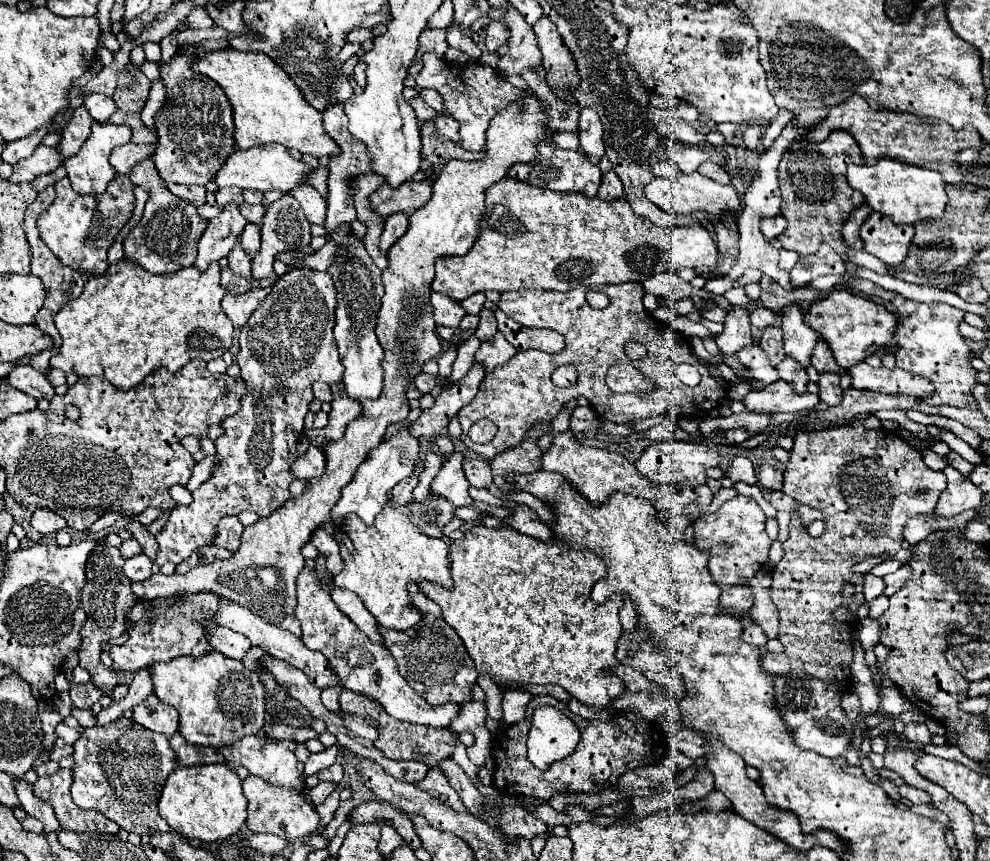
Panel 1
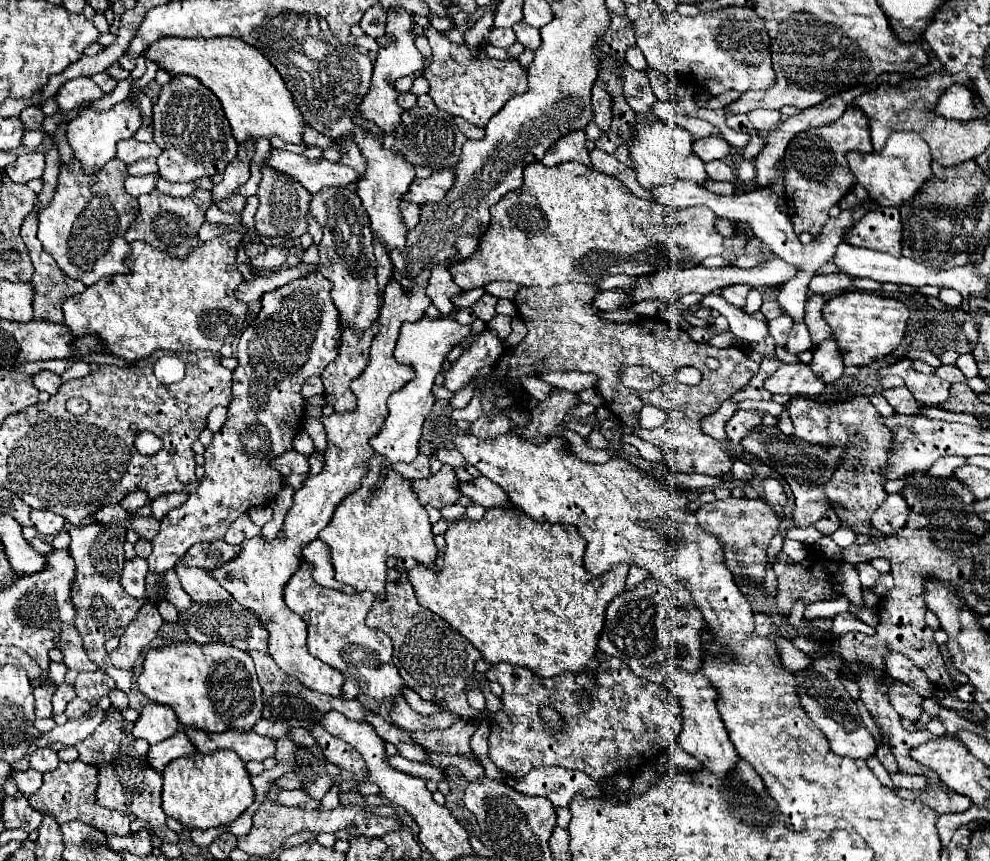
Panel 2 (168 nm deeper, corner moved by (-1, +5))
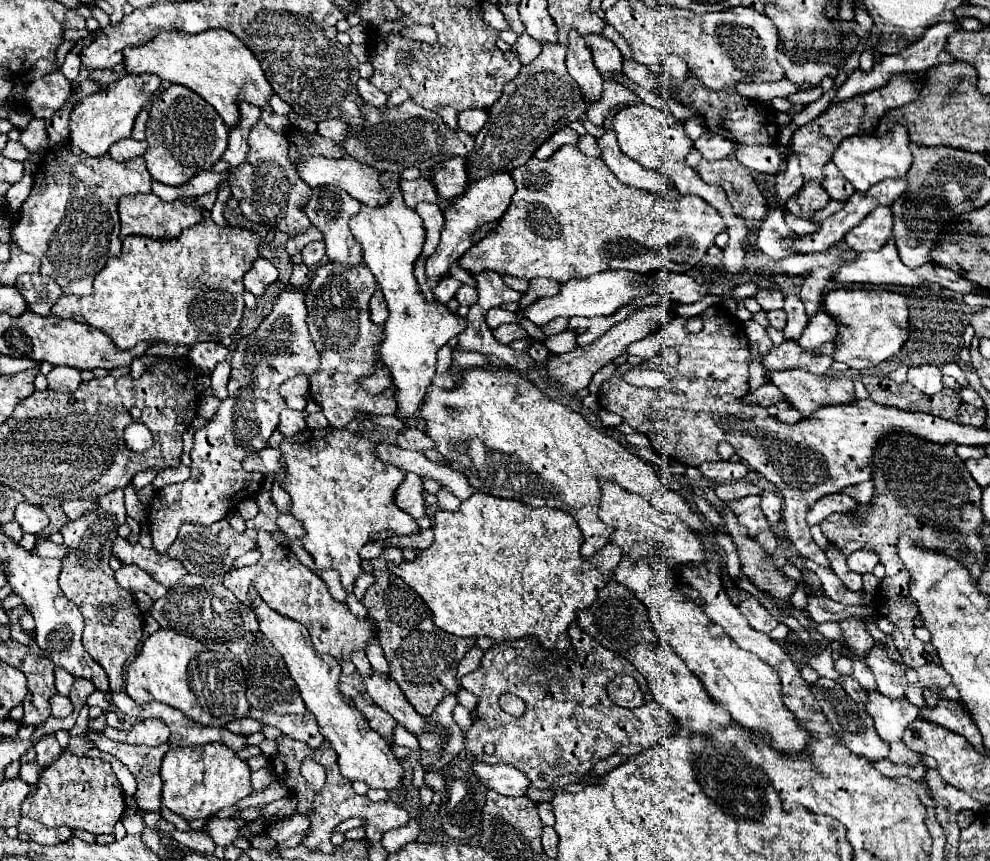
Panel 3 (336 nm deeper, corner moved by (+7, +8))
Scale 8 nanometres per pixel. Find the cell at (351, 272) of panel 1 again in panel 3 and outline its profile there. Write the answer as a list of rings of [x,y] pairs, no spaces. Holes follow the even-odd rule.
[[[320,187],[320,189],[312,189],[312,199],[308,201],[308,205],[304,207],[304,213],[308,215],[310,223],[316,225],[322,233],[324,233],[324,243],[326,243],[326,255],[330,261],[338,261],[346,267],[356,267],[362,259],[360,253],[360,243],[352,237],[350,229],[348,229],[348,221],[360,211],[360,201],[348,197],[348,193],[344,193],[342,189],[336,187]]]

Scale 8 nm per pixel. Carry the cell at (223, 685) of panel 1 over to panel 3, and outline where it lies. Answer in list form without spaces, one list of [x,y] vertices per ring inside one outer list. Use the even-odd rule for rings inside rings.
[[[162,627],[142,643],[138,657],[128,663],[124,689],[136,703],[166,703],[200,725],[226,727],[250,709],[242,665],[224,643],[196,641],[196,637]]]

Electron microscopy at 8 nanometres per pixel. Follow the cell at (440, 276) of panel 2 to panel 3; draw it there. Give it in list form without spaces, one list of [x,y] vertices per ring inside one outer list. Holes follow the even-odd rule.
[[[496,173],[492,177],[484,177],[484,179],[476,181],[476,185],[472,185],[472,189],[468,189],[462,197],[452,201],[452,209],[448,209],[448,213],[444,213],[444,227],[442,227],[440,245],[434,251],[434,255],[428,257],[428,261],[426,261],[426,275],[428,275],[430,289],[434,289],[434,285],[444,275],[450,273],[450,263],[460,259],[472,247],[470,235],[476,229],[480,229],[484,223],[496,221],[506,213],[514,193],[516,193],[516,183],[512,181],[512,175],[510,173]]]

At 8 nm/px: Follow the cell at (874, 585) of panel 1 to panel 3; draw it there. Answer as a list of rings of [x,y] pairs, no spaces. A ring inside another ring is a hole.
[[[856,551],[848,557],[848,567],[856,573],[872,573],[872,569],[880,563],[880,557],[872,551]]]

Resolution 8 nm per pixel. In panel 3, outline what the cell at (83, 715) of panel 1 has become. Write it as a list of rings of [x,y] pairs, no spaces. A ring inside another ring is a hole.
[[[54,695],[52,699],[50,699],[50,711],[52,711],[52,717],[68,717],[70,713],[72,713],[72,703],[70,703],[70,699],[68,697],[64,697],[64,695]]]

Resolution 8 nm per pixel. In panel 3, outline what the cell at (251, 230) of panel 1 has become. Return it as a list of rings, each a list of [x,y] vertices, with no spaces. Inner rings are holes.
[[[258,257],[252,265],[252,269],[244,275],[244,285],[246,285],[246,291],[260,297],[260,295],[264,295],[266,287],[272,285],[276,279],[278,279],[278,269],[270,261]]]

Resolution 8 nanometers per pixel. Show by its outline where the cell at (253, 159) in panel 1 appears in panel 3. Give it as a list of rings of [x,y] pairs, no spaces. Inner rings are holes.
[[[304,157],[298,165],[296,171],[300,175],[300,179],[310,185],[310,187],[320,187],[320,185],[334,185],[344,189],[350,197],[358,199],[360,203],[374,207],[374,205],[384,205],[388,203],[388,191],[380,181],[380,171],[352,159],[352,157],[344,157],[344,159],[326,159],[326,157]]]

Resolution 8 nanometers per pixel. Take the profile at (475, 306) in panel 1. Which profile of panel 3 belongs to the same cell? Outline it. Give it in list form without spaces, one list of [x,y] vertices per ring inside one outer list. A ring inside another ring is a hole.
[[[446,277],[446,279],[440,281],[440,285],[436,285],[436,289],[432,291],[432,293],[434,293],[434,299],[440,301],[440,303],[448,303],[448,301],[454,297],[454,293],[458,291],[460,285],[462,285],[462,283],[456,281],[454,277]]]

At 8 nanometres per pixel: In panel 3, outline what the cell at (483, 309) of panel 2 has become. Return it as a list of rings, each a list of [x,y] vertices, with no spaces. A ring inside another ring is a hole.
[[[462,285],[458,291],[456,291],[456,299],[460,305],[472,305],[476,301],[476,289],[470,287],[470,285]]]

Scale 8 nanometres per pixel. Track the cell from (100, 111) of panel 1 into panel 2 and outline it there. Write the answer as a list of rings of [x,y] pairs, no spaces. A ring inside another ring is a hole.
[[[74,78],[60,86],[56,100],[60,110],[72,110],[84,102],[96,102],[104,96],[102,88],[92,78]]]

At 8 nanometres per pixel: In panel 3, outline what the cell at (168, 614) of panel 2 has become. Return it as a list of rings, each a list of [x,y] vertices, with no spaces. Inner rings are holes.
[[[126,565],[120,567],[116,571],[116,581],[128,589],[130,593],[138,593],[142,591],[148,594],[153,600],[164,598],[168,595],[169,590],[153,579],[148,573],[144,573],[142,569],[138,569],[136,565]]]

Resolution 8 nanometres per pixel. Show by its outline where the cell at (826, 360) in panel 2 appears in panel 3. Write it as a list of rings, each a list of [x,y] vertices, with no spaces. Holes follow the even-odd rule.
[[[820,307],[810,317],[798,343],[808,351],[816,351],[818,347],[822,347],[824,343],[834,341],[834,339],[836,339],[836,321],[832,321],[832,317],[828,317],[828,313],[824,313],[824,309]]]

